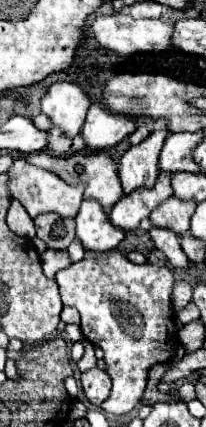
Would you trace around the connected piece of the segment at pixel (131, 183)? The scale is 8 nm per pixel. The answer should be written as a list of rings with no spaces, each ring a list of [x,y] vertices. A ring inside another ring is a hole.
[[[158,119],[154,123],[154,131],[140,145],[130,147],[122,155],[118,173],[124,193],[130,193],[140,187],[152,187],[156,183],[156,177],[160,173],[158,155],[166,135],[168,135],[168,125],[164,123],[164,119]]]

